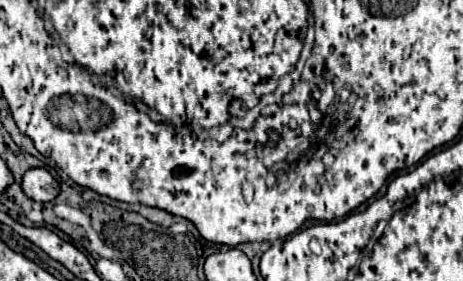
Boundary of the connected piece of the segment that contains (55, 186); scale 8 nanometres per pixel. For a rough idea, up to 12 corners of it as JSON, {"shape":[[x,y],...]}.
{"shape":[[49,171],[23,175],[23,191],[33,201],[49,203],[61,193]]}

